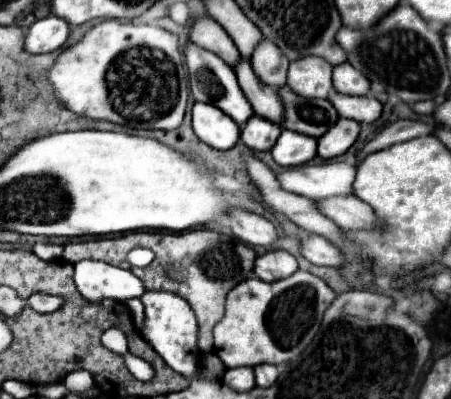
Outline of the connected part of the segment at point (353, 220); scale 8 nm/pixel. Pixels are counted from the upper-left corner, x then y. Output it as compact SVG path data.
M352 194L316 200L316 208L318 208L318 212L322 212L326 218L334 220L344 230L360 230L360 228L376 226L376 216L374 216L372 208Z

